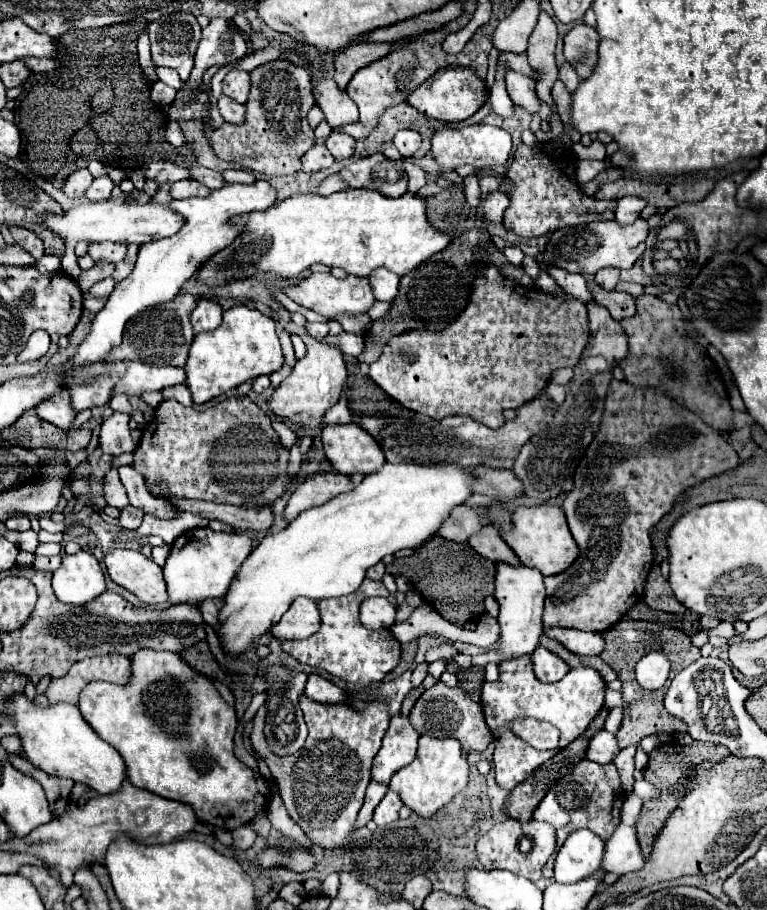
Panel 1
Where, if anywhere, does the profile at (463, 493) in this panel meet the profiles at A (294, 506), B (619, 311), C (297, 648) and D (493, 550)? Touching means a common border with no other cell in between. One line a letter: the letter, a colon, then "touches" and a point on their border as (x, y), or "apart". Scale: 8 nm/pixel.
A: touches (323, 503)
B: apart
C: touches (343, 595)
D: apart

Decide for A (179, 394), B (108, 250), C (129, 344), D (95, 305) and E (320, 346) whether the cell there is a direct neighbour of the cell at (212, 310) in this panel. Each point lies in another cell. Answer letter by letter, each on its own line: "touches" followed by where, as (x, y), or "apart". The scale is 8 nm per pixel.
A: apart
B: apart
C: touches (190, 320)
D: apart
E: apart

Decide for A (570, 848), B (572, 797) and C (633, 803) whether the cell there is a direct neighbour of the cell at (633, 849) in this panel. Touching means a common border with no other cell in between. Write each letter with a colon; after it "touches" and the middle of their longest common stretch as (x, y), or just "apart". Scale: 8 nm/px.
A: touches (603, 853)
B: touches (613, 831)
C: touches (627, 824)

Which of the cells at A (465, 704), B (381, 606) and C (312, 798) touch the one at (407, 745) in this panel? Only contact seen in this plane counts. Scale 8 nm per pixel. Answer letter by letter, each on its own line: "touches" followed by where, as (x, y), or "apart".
A: touches (412, 726)
B: apart
C: touches (380, 748)

